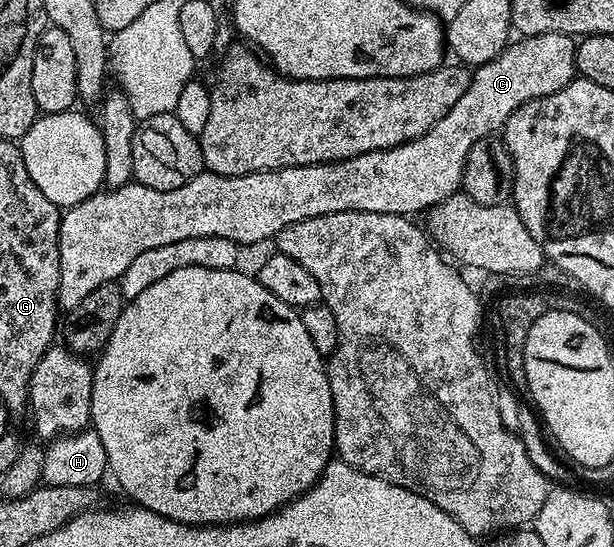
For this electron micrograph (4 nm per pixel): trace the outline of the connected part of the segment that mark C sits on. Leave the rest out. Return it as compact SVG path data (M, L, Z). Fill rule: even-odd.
M539 33L538 35L527 35L518 38L516 41L510 42L508 46L502 49L491 61L476 68L469 76L469 84L467 85L467 93L463 93L463 97L459 97L459 101L455 101L455 105L451 105L451 109L443 117L439 117L439 121L435 121L435 125L431 125L431 129L427 129L425 135L415 137L411 141L399 144L398 147L392 147L386 151L372 151L371 153L363 153L359 157L351 157L343 161L335 161L334 163L312 163L311 165L299 165L298 167L280 167L274 171L260 171L259 173L247 173L246 175L215 175L212 173L202 173L197 175L191 181L187 181L187 185L179 185L179 189L167 189L160 191L159 189L151 189L147 185L139 182L131 182L122 187L114 187L112 189L102 189L96 191L91 197L87 197L87 201L83 201L79 205L68 208L62 214L61 224L59 225L59 293L57 294L57 306L62 312L68 313L75 309L75 305L79 305L79 301L83 301L83 297L87 297L87 293L92 293L95 289L99 289L99 285L104 283L115 283L120 280L121 274L127 269L127 265L131 265L131 261L135 261L135 257L139 257L139 253L147 253L147 249L159 249L159 245L171 245L174 241L187 241L187 237L227 237L231 241L235 241L238 245L246 245L245 243L261 243L264 239L272 240L283 229L287 229L291 224L299 221L307 221L315 217L323 217L331 213L343 213L344 211L366 211L367 213L383 213L384 215L403 215L406 217L417 217L417 214L428 212L430 207L447 201L447 197L458 194L462 190L461 182L463 181L463 169L467 165L467 157L471 153L471 145L475 145L475 141L480 139L488 139L496 136L498 132L504 128L506 121L511 117L511 113L515 113L515 109L519 109L519 105L523 105L532 99L539 97L547 97L551 93L559 93L559 89L566 87L573 78L577 75L577 43L574 36L564 35L563 33Z

